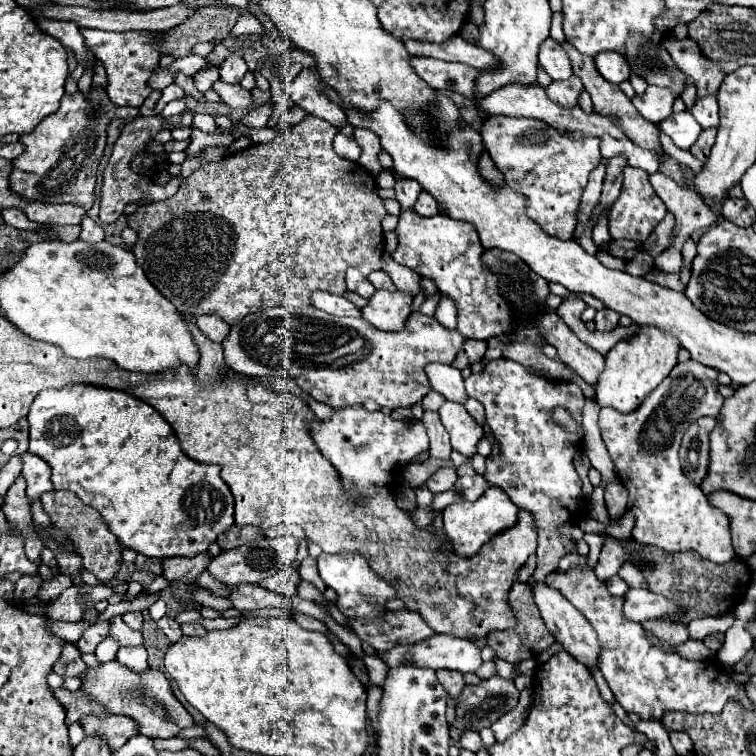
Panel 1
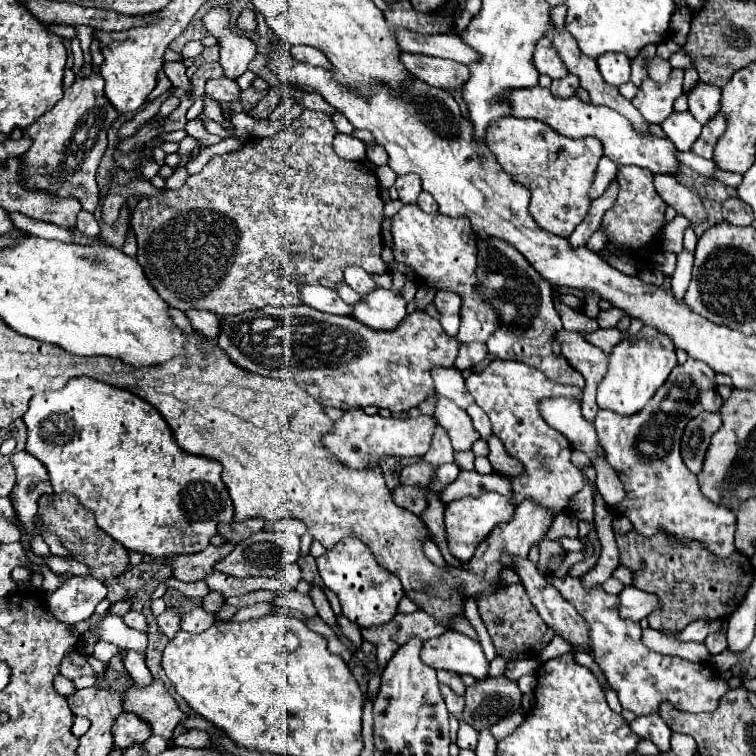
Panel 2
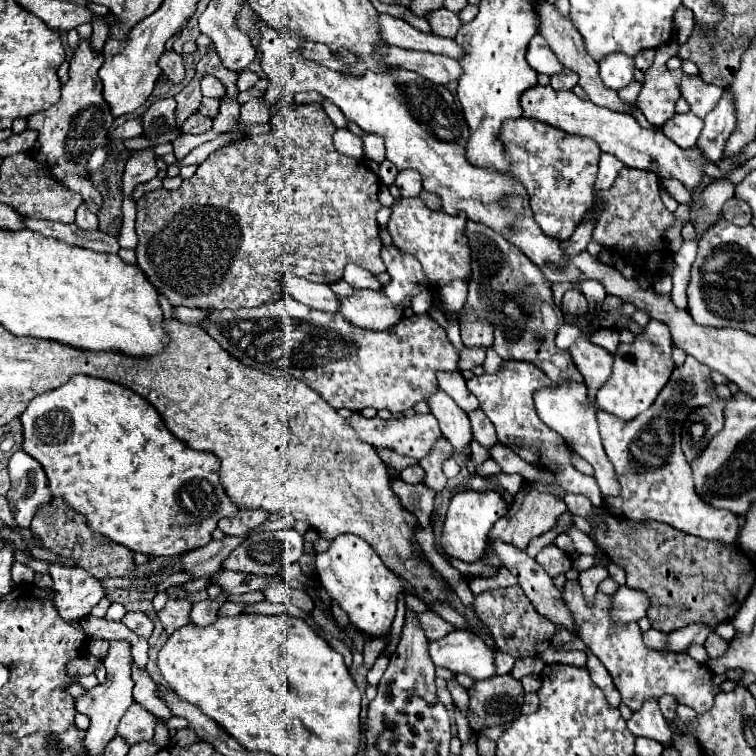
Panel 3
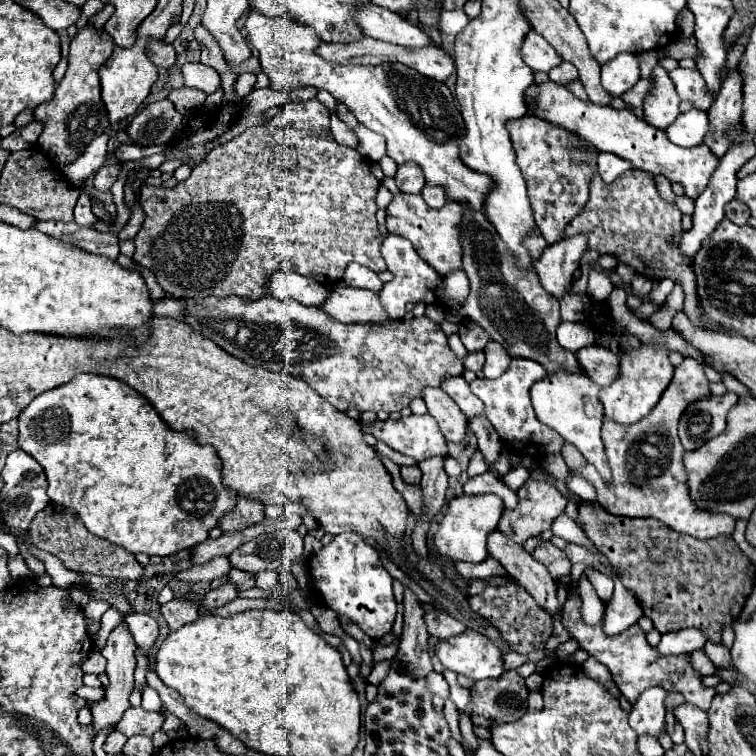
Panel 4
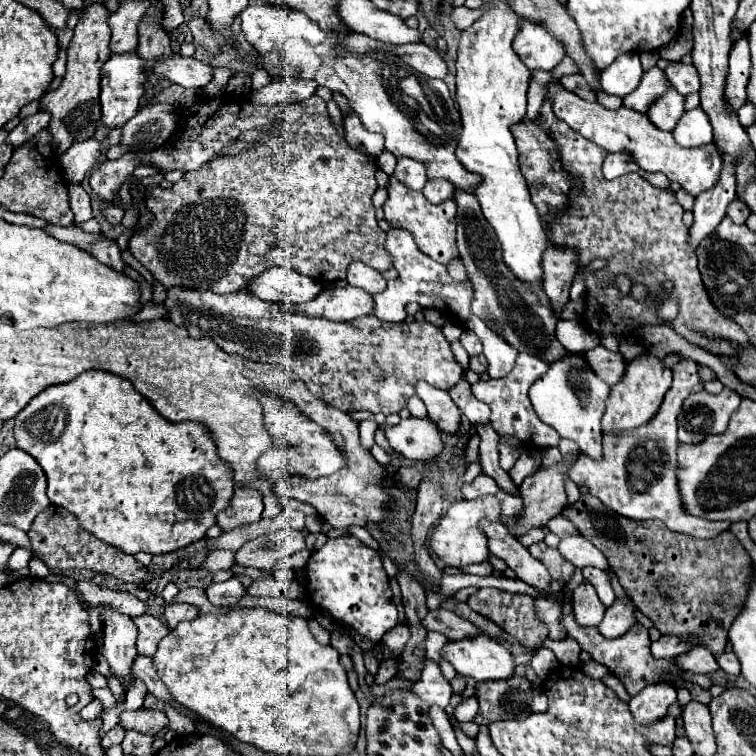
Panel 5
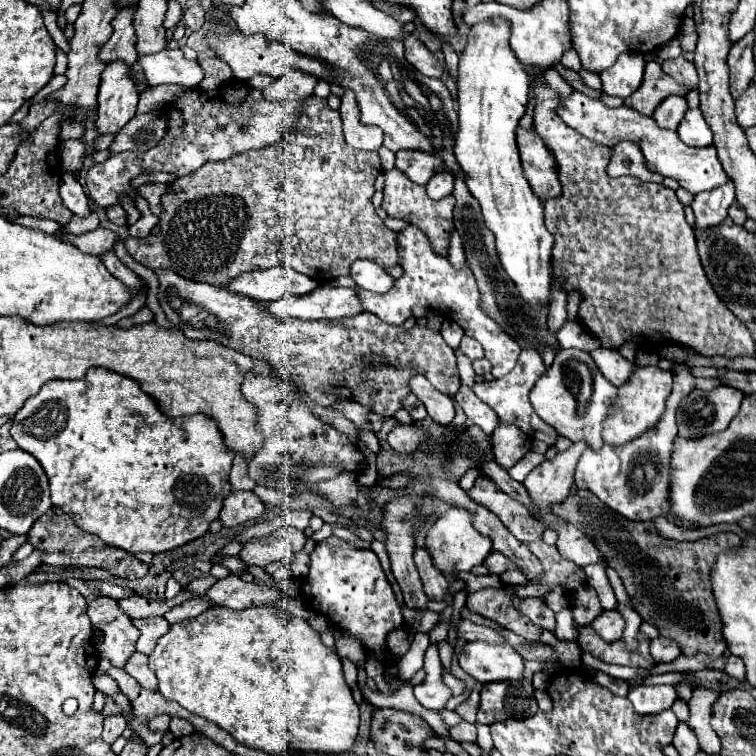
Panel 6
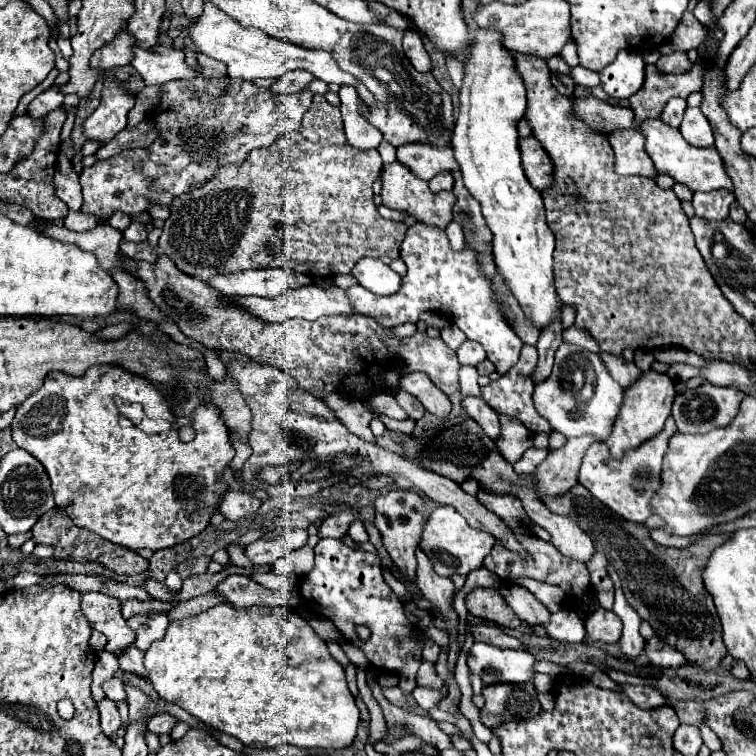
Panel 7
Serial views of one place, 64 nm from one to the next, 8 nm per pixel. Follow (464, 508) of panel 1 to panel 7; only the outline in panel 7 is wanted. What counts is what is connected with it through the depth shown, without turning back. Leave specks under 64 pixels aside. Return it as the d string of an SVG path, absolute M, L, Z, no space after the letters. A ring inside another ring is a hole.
M440 506L432 512L432 516L428 518L428 524L424 526L420 548L426 552L426 556L432 560L432 564L442 576L452 576L452 574L466 576L470 570L476 570L482 566L482 560L492 550L494 542L496 540L488 532L470 528L466 518L458 514L452 506Z

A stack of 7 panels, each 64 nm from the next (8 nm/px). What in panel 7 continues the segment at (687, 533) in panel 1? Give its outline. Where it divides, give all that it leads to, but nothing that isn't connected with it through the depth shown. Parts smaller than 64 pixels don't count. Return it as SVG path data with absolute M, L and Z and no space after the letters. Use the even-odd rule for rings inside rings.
M668 416L668 422L664 424L664 430L656 434L656 438L650 438L644 442L644 446L636 450L628 450L624 458L612 458L608 454L608 446L604 442L594 442L588 452L582 458L582 466L578 472L578 482L592 492L604 506L620 514L622 518L630 522L646 522L650 512L652 512L652 494L660 488L660 470L662 470L662 460L668 448L668 440L676 434L676 424L674 418Z

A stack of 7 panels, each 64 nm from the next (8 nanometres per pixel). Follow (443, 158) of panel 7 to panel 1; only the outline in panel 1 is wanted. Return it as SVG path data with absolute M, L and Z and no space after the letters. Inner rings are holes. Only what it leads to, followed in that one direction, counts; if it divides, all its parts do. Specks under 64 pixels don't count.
M406 178L406 180L396 182L394 190L396 190L396 200L400 202L400 208L402 208L402 212L404 212L404 210L410 210L410 208L414 206L418 194L422 192L422 186L420 186L416 180Z

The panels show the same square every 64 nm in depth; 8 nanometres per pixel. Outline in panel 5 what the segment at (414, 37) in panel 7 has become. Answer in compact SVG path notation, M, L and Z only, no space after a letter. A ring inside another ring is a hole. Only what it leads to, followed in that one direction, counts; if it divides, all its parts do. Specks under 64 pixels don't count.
M424 42L420 44L402 44L392 48L396 56L400 56L406 64L410 64L414 70L428 78L444 78L448 74L448 66L444 58Z

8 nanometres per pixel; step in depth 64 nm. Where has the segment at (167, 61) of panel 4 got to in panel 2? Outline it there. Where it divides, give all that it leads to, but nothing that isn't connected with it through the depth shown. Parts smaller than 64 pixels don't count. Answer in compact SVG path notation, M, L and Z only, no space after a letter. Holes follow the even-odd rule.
M168 62L164 64L164 72L168 76L168 80L172 82L172 86L184 90L184 92L190 92L192 86L190 86L190 78L186 76L186 68L182 66L182 62Z

